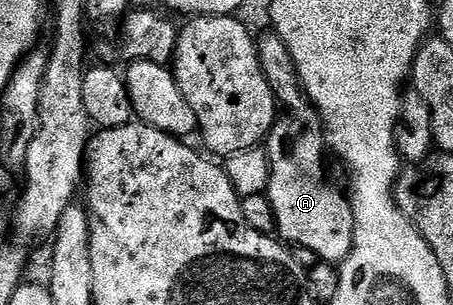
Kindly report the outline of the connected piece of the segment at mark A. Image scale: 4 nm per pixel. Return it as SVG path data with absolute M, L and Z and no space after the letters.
M266 30L262 36L256 37L256 42L263 74L277 100L278 109L283 113L278 115L267 137L267 195L275 210L276 235L297 248L315 250L318 261L340 265L353 249L353 208L342 189L340 192L335 185L325 181L327 145L321 117L302 89L295 58L291 58L291 50L283 46L283 38Z

